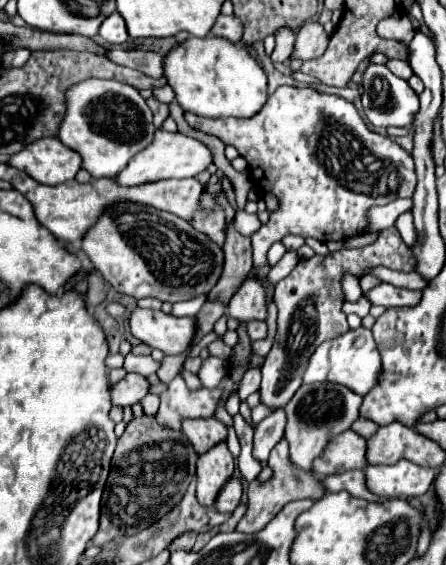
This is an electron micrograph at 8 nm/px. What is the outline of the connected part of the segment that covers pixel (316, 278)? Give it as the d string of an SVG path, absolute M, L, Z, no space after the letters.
M396 227L384 229L376 243L360 247L360 249L342 249L330 255L314 255L310 259L300 259L292 273L276 283L276 305L278 305L278 331L272 351L266 357L262 367L262 383L260 383L260 403L268 409L286 407L292 395L300 387L300 379L304 375L304 367L316 345L326 339L334 339L336 335L344 335L350 327L346 323L346 315L342 305L346 301L342 291L342 277L346 273L354 277L364 277L372 267L388 267L394 271L414 271L416 259L410 247L400 239Z

